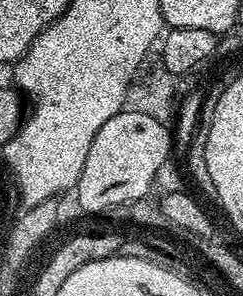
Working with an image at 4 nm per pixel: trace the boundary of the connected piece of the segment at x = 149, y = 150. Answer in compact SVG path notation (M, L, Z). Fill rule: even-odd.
M122 108L120 113L99 127L99 135L95 135L95 143L91 143L92 152L85 176L81 178L81 201L84 201L84 206L80 212L85 215L104 214L120 204L146 198L149 189L154 188L159 167L170 160L169 149L171 153L171 129L166 122Z

